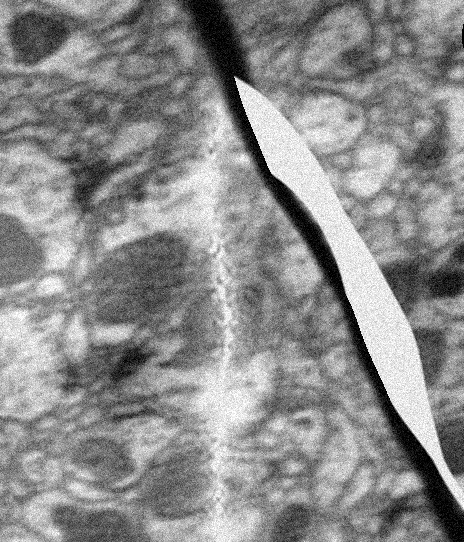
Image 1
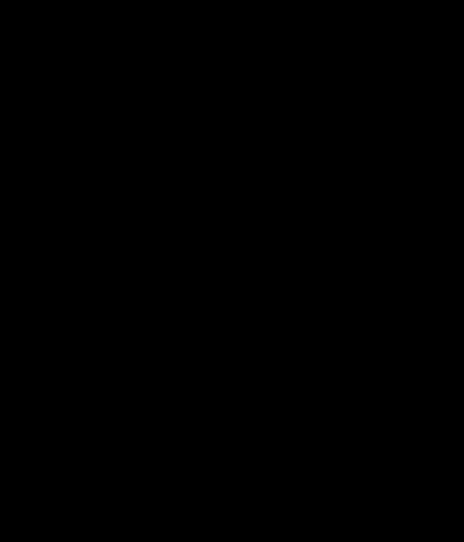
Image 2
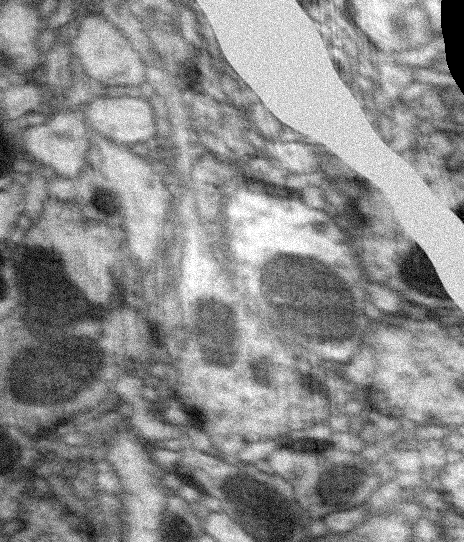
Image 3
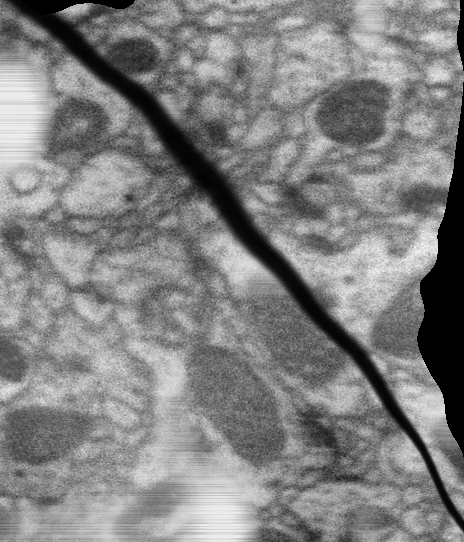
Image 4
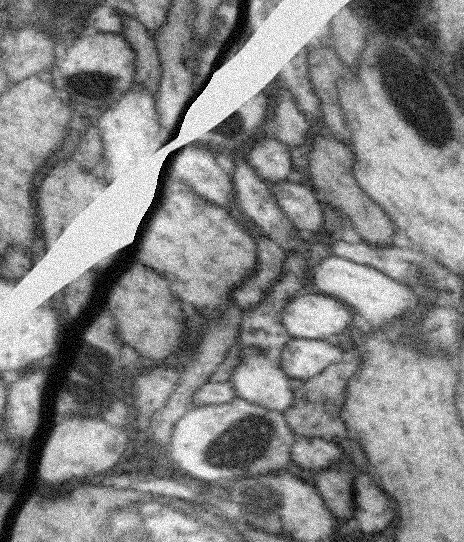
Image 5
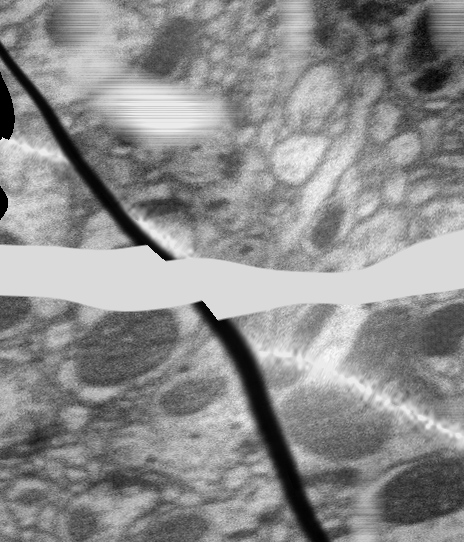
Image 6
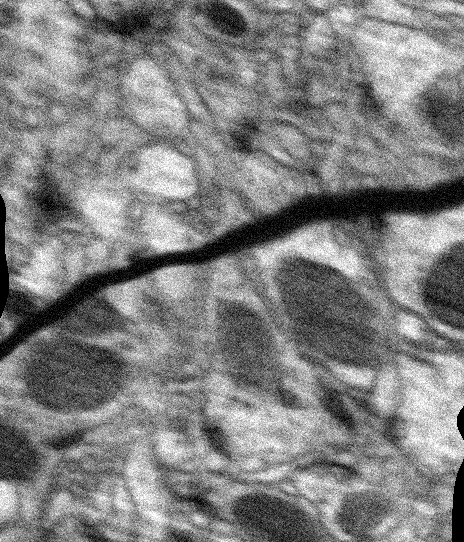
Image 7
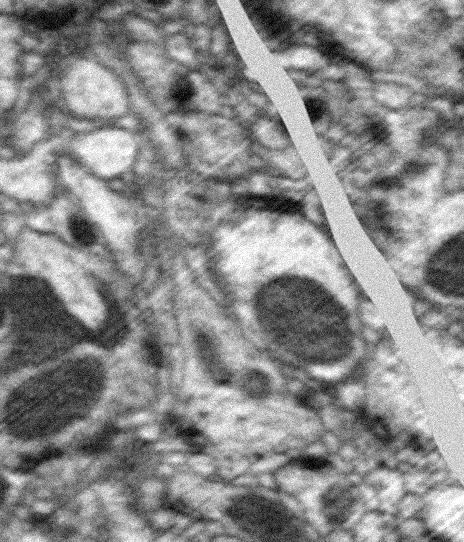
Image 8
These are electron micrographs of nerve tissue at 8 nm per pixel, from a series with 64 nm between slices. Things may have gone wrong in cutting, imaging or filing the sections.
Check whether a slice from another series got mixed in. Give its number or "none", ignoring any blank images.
5

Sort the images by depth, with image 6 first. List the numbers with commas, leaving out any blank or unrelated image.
6, 8, 3, 7, 1, 4

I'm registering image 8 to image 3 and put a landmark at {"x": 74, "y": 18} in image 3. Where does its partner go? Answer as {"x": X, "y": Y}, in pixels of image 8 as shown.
{"x": 51, "y": 49}

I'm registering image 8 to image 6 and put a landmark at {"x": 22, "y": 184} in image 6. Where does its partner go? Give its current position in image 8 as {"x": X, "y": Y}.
{"x": 442, "y": 186}

